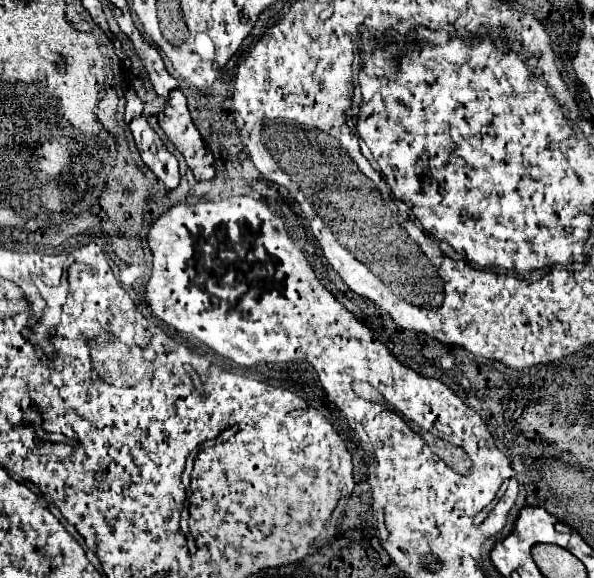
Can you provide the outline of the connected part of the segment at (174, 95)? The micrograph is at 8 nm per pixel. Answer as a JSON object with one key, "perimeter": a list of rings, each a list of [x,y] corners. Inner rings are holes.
{"perimeter":[[[181,90],[171,92],[167,98],[165,108],[159,112],[159,124],[163,132],[169,136],[169,140],[175,144],[175,148],[185,156],[191,172],[203,172],[199,176],[211,176],[209,172],[215,172],[213,156],[205,148],[201,134],[197,132],[191,114],[187,110],[187,98]]]}

